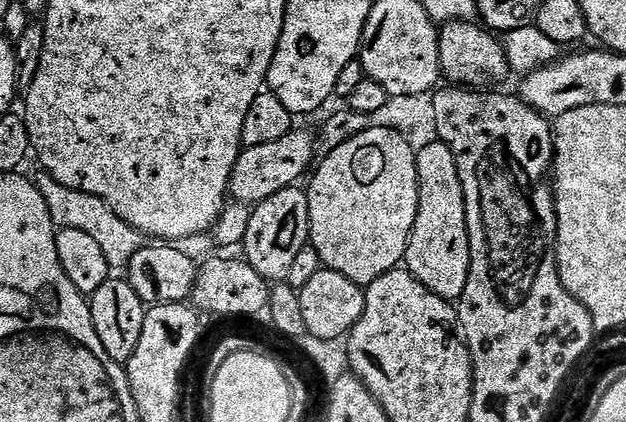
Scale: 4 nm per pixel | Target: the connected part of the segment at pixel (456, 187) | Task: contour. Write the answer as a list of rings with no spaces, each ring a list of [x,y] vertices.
[[[438,142],[418,149],[417,182],[419,183],[419,205],[417,218],[413,222],[411,237],[407,243],[405,267],[412,272],[437,298],[457,302],[465,294],[465,282],[469,282],[469,230],[465,214],[465,194],[461,178],[457,174],[457,162],[453,150]]]

